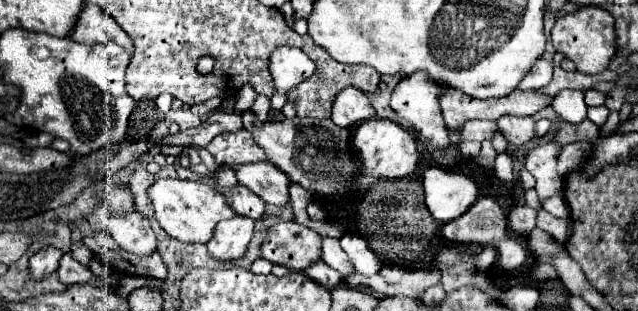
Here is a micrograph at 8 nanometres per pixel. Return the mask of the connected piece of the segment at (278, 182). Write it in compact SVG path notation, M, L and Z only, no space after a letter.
M254 162L254 164L240 164L236 166L238 184L250 188L258 194L264 202L282 206L288 198L288 176L268 162Z

